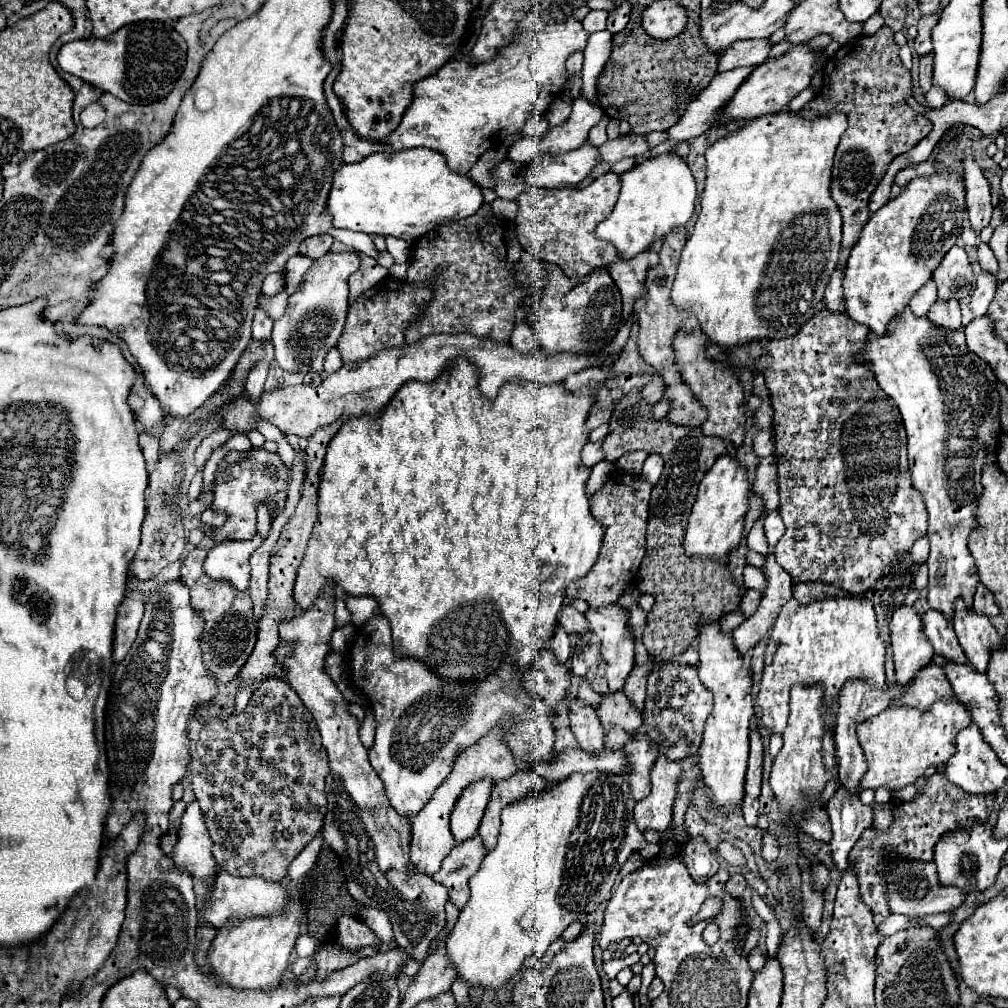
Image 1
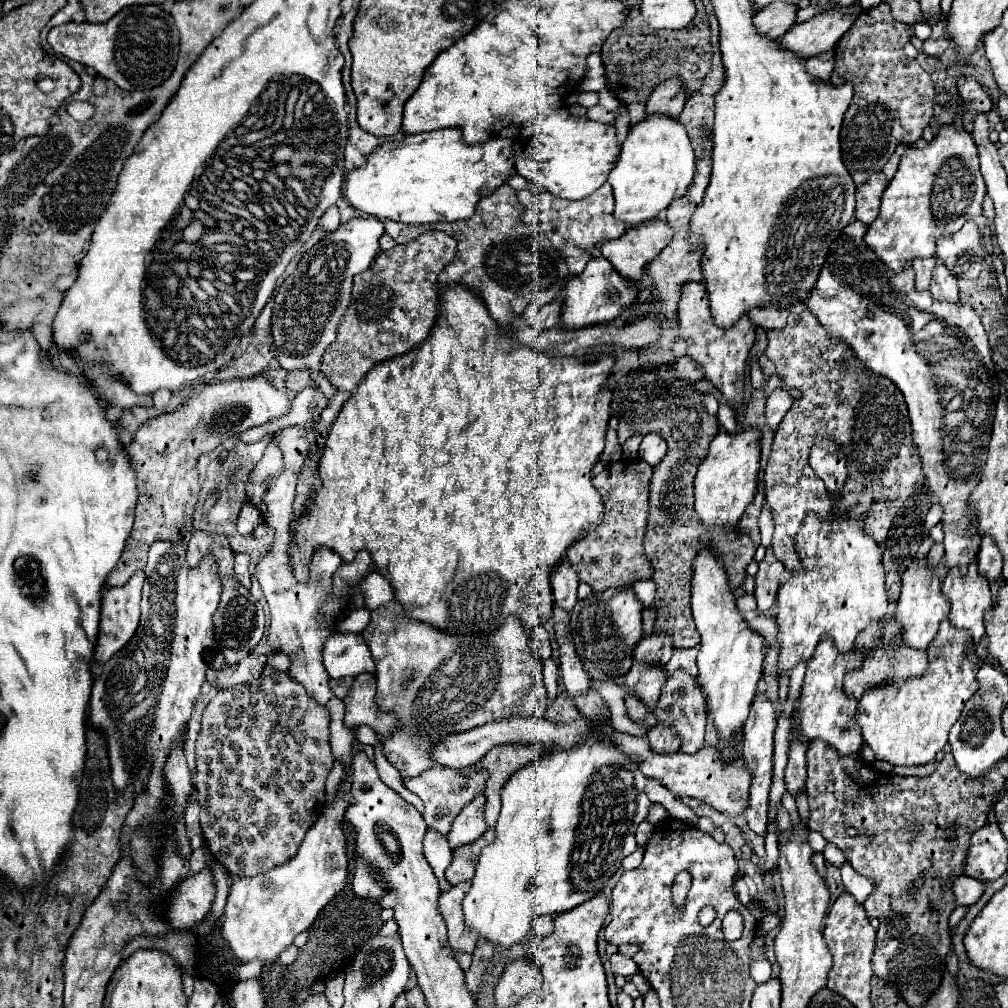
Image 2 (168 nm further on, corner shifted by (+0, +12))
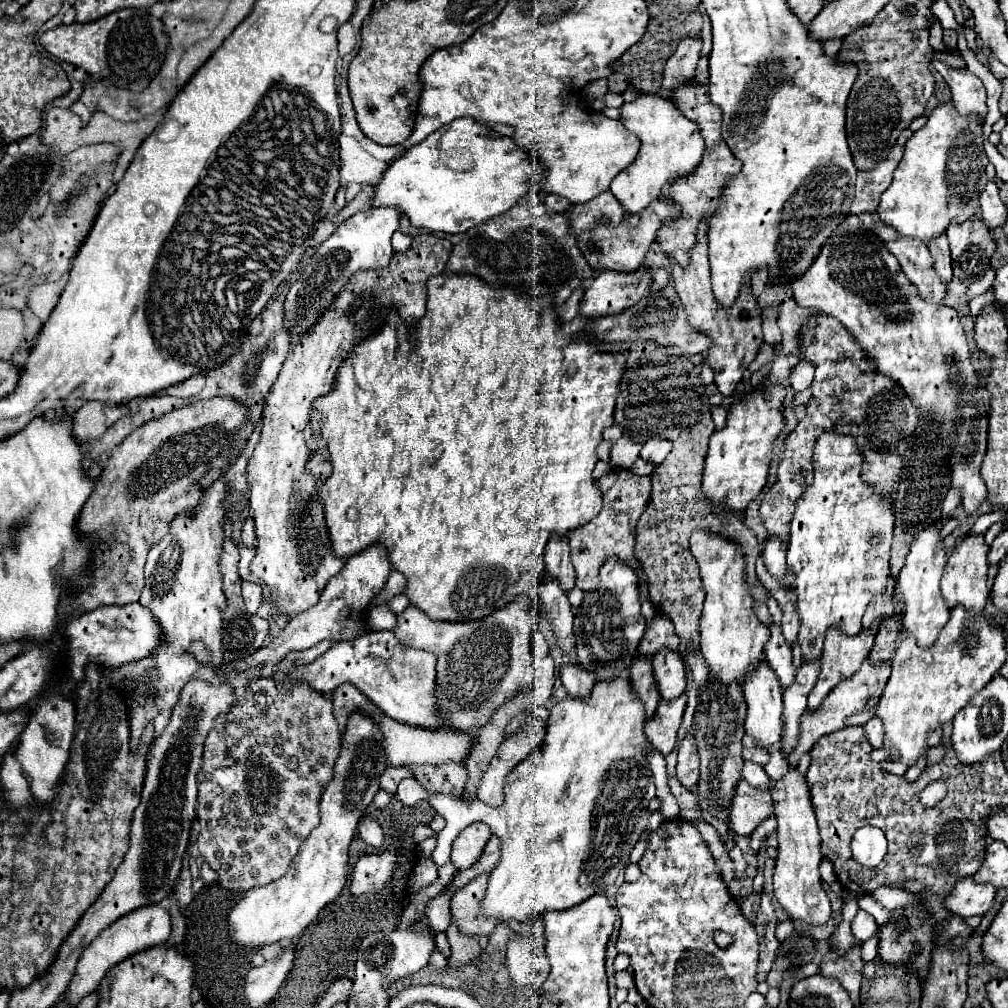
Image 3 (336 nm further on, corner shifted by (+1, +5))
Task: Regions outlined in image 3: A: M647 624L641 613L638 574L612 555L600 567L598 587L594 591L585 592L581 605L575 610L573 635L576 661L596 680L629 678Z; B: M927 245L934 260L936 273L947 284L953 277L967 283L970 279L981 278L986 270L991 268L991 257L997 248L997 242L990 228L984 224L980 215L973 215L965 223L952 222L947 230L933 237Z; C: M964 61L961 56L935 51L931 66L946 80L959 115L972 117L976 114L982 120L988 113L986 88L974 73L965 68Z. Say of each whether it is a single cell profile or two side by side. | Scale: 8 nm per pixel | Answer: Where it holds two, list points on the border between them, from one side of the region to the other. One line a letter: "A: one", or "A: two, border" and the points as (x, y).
A: one
B: two, border (947, 230), (946, 238), (949, 243), (953, 276)
C: two, border (933, 58), (943, 60), (957, 68), (964, 68)

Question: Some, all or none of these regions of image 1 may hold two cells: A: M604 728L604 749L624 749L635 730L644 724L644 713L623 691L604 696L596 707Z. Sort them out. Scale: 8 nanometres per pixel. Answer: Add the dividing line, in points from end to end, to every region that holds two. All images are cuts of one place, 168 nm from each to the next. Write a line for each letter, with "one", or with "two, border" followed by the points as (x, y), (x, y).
A: two, border (604, 731), (609, 727), (618, 726), (630, 735)

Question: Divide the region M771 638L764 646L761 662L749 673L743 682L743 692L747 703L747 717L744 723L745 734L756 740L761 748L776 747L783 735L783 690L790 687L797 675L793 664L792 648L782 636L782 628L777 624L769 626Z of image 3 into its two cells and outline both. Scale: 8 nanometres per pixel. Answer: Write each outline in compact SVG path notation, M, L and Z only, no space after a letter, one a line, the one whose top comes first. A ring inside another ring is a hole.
M777 624L769 626L771 638L764 646L763 656L770 665L771 670L777 675L782 689L790 687L797 675L797 668L793 664L792 648L782 636L782 628Z
M765 658L758 662L756 669L745 678L743 692L747 703L745 734L752 736L758 747L776 747L783 735L783 689Z

